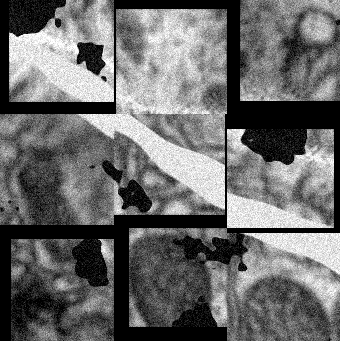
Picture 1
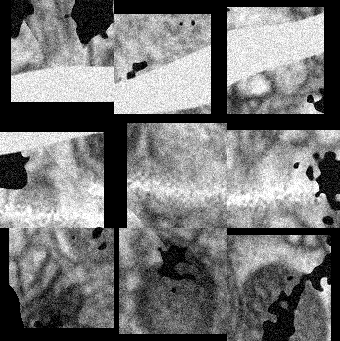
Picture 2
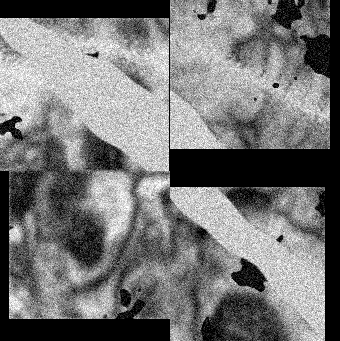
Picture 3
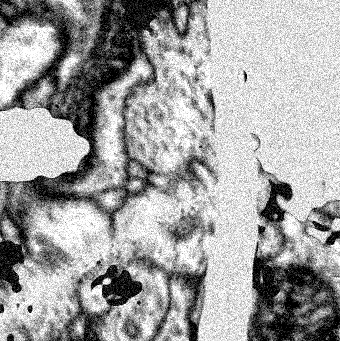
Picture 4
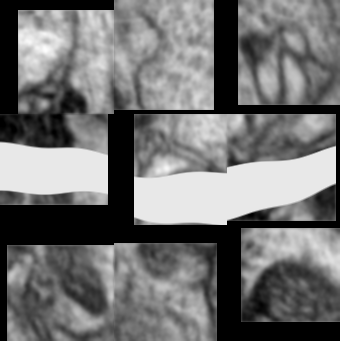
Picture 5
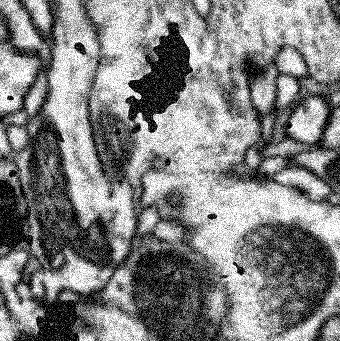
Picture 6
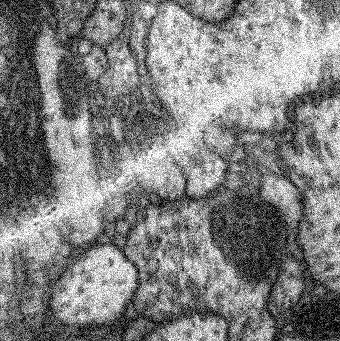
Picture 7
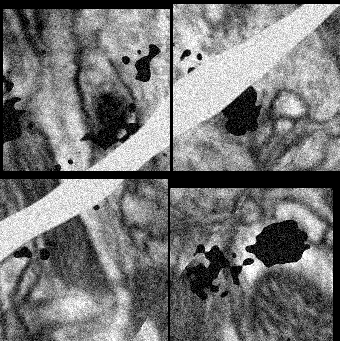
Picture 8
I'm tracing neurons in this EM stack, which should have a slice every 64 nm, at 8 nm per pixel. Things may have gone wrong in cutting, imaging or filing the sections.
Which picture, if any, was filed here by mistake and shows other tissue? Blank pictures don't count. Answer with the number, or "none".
7

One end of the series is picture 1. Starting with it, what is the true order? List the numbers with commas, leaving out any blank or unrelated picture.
1, 2, 8, 6, 5, 3, 4

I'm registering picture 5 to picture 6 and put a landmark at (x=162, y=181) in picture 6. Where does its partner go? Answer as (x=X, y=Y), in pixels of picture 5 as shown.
(x=167, y=162)

